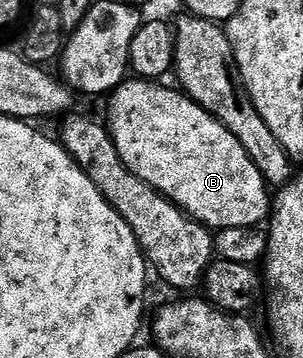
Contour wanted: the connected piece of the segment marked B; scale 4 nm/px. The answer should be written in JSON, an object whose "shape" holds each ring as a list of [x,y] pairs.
{"shape":[[[125,81],[111,92],[107,100],[106,130],[121,162],[131,175],[146,181],[146,185],[165,195],[189,219],[209,229],[259,228],[270,215],[270,187],[264,182],[262,173],[258,173],[254,161],[250,161],[234,133],[227,131],[210,112],[179,90],[160,86],[164,85],[156,81]]]}

